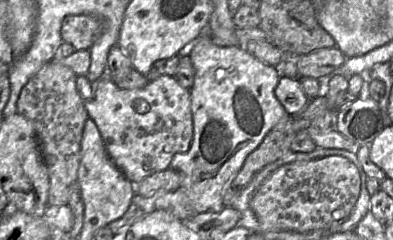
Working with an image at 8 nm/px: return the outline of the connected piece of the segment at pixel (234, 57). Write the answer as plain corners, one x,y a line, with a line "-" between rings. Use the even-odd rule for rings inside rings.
209,24
205,27
205,32
189,43
187,54
195,71
194,82
190,88
193,140
187,152
174,155
170,168
181,177
181,188
191,199
195,214
218,212
225,207
223,195
227,184
241,169
247,156
260,145
274,126
282,120
288,120
290,115
274,93
280,79
276,69
239,46
215,45
209,33

